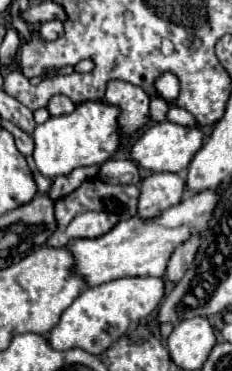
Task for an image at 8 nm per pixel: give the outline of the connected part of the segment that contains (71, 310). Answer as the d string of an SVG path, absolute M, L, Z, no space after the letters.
M119 278L107 284L85 288L75 302L63 312L59 324L51 330L49 344L55 350L71 350L81 348L89 354L105 352L115 340L127 334L129 326L147 318L161 298L165 296L165 280L163 278Z

